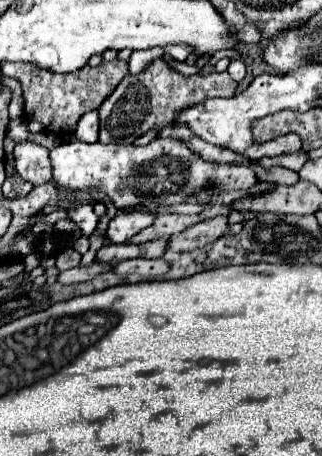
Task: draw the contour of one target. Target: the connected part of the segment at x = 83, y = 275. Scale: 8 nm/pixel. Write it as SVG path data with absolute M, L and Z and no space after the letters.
M93 262L89 266L75 266L75 268L69 268L65 272L59 274L59 282L61 284L79 284L79 282L87 282L87 280L93 280L97 274L105 272L105 270L113 270L115 264L101 264L101 262Z

